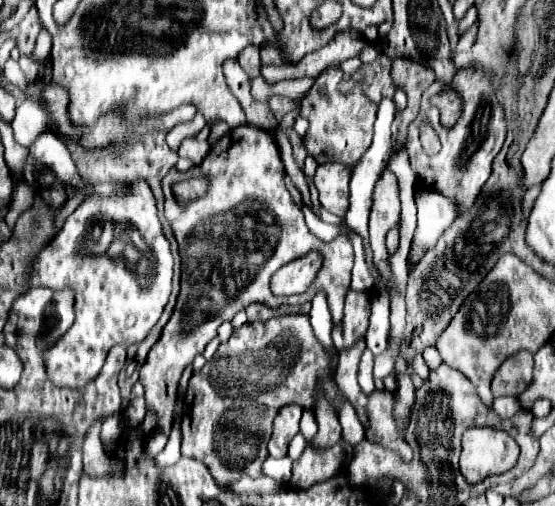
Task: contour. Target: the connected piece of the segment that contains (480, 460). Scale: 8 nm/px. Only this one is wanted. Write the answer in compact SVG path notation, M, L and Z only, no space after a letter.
M471 428L461 438L459 470L469 484L477 484L489 474L501 474L515 466L519 448L513 438L493 428Z

